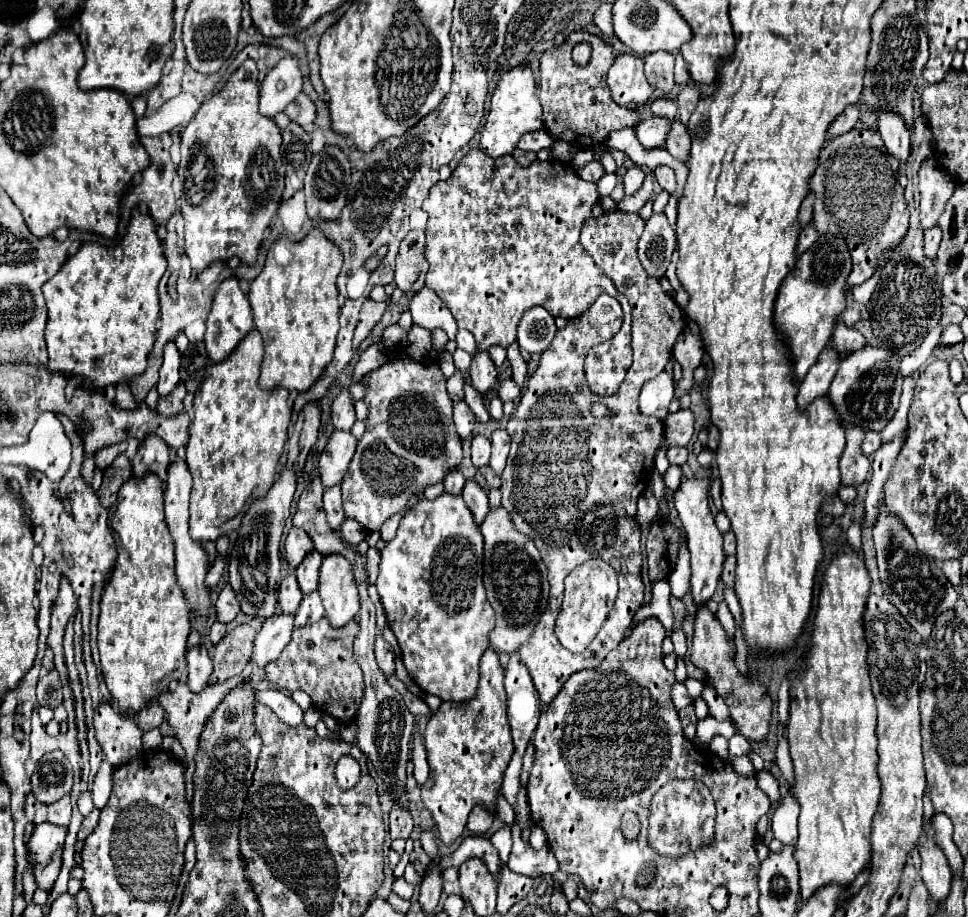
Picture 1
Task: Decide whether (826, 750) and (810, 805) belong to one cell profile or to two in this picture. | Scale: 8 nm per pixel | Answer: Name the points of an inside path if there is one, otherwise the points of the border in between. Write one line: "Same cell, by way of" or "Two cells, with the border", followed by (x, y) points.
Same cell, by way of (810, 790)

